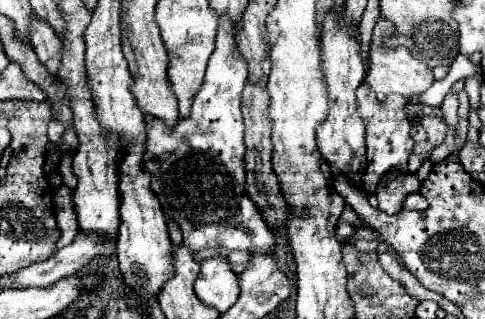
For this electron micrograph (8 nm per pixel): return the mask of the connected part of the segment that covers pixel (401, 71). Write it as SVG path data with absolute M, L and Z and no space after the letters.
M379 17L375 29L373 29L373 39L371 39L371 47L369 47L369 73L367 73L367 85L377 93L377 99L383 101L387 97L387 93L399 93L403 97L413 97L413 95L421 95L423 91L427 91L433 85L433 73L431 69L421 63L419 59L415 59L409 49L405 47L385 47L383 45L383 37L385 35L393 35L393 23Z

